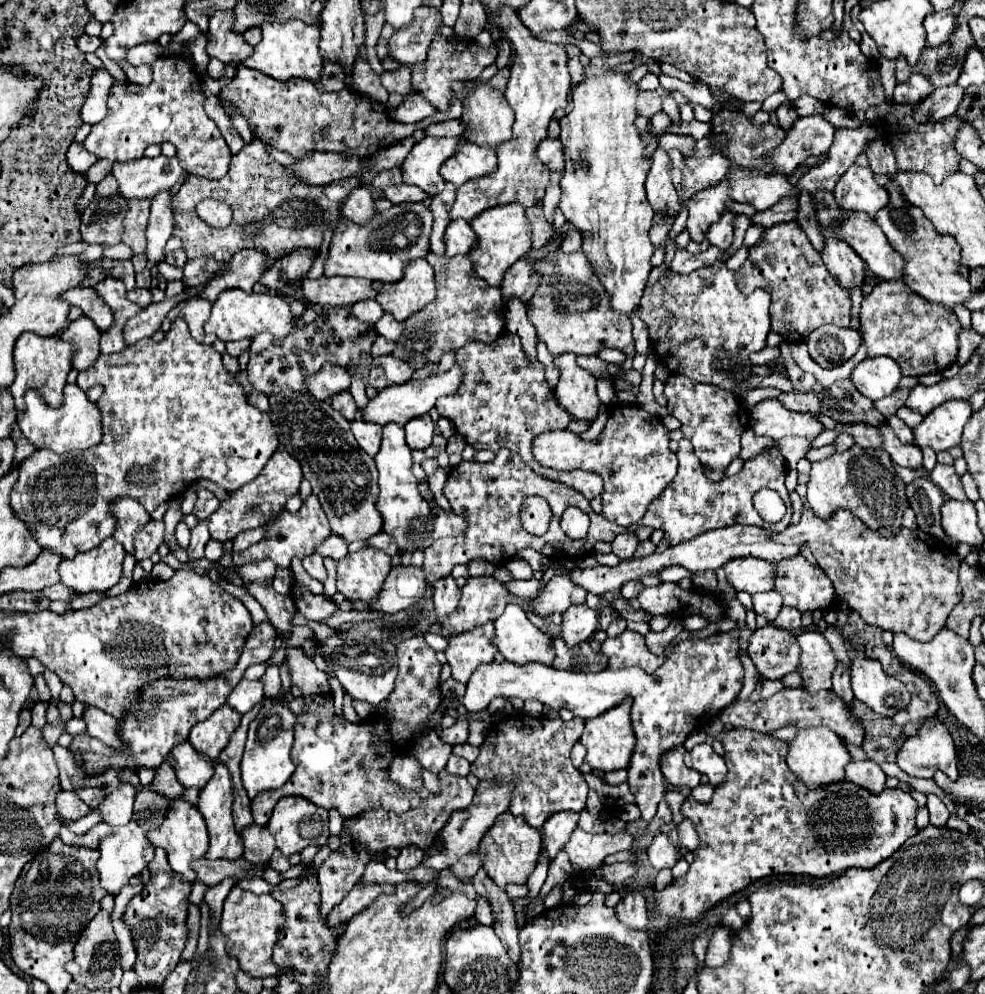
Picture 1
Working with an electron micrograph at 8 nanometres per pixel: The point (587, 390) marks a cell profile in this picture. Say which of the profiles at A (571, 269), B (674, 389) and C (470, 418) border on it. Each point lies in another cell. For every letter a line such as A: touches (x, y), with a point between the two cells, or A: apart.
A: touches (566, 352)
B: apart
C: touches (561, 405)

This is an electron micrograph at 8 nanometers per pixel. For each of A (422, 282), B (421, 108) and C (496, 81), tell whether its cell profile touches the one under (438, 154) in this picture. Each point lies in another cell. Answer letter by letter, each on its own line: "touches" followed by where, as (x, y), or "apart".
A: apart
B: apart
C: apart

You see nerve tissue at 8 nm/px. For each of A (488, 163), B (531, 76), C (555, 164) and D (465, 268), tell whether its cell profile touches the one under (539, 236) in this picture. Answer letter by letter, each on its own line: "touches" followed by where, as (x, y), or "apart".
A: apart
B: touches (534, 204)
C: apart
D: apart

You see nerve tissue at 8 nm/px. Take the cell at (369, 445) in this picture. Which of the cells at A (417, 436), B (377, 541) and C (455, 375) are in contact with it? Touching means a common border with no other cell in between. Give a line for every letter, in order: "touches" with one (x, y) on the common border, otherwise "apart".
A: apart
B: apart
C: touches (369, 421)

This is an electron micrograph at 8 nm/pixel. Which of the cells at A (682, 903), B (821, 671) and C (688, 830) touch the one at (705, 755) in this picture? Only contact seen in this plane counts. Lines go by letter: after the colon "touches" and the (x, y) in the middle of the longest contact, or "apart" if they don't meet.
A: touches (725, 773)
B: apart
C: apart

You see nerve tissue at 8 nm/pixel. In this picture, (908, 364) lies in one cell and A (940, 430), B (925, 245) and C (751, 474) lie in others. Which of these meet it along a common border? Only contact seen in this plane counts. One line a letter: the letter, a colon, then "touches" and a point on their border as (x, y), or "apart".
A: apart
B: touches (926, 298)
C: apart

